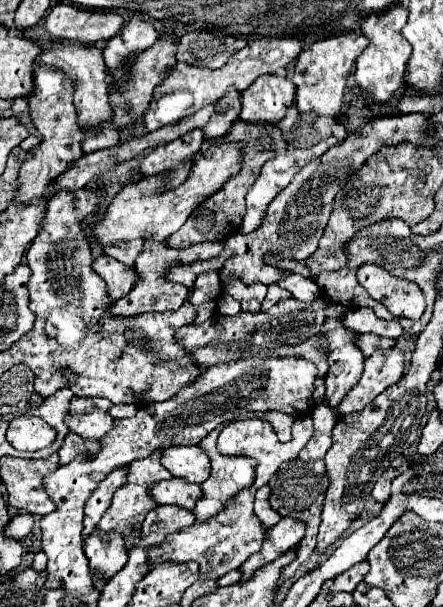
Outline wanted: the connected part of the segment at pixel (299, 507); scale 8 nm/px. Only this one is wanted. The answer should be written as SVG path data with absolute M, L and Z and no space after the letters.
M305 461L299 465L299 469L291 469L291 463L285 469L279 469L275 473L275 477L269 481L271 487L271 495L269 495L269 503L271 507L281 515L281 517L295 517L299 521L305 523L307 531L303 539L299 542L296 551L296 559L293 565L287 565L283 571L283 579L281 583L285 583L289 577L293 577L293 573L297 571L297 567L305 562L315 549L315 541L317 541L317 529L321 523L321 509L323 509L323 501L325 501L325 491L329 487L327 481L327 473L325 473L325 461Z

